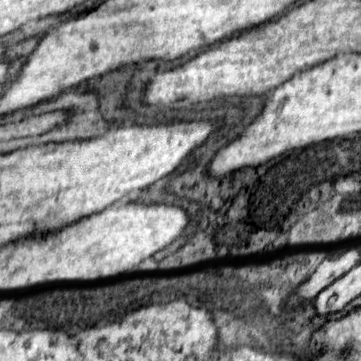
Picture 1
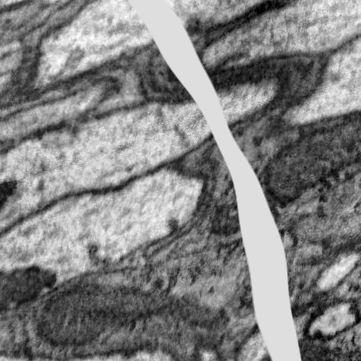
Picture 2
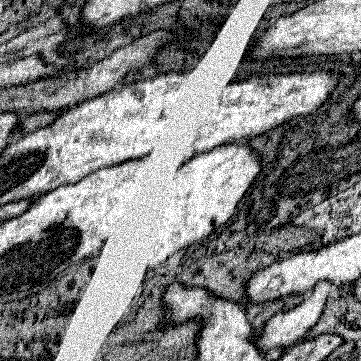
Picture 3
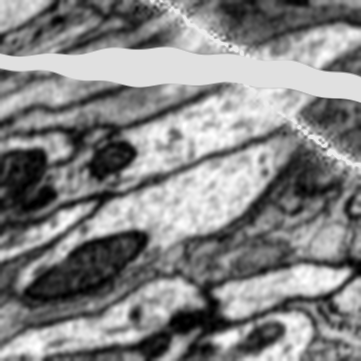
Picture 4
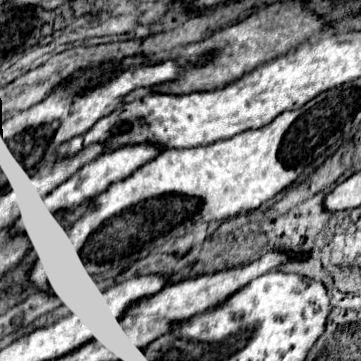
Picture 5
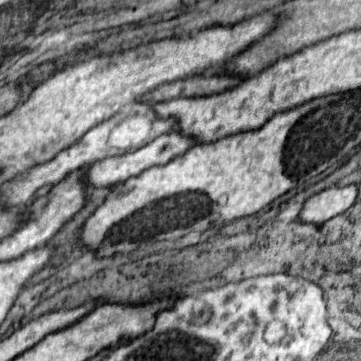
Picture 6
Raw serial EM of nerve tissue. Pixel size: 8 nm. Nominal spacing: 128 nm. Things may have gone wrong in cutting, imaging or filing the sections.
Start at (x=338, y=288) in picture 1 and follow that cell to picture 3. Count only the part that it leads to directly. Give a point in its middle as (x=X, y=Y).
(x=303, y=356)

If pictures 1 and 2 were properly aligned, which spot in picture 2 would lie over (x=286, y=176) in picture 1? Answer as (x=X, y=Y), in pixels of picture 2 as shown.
(x=297, y=157)

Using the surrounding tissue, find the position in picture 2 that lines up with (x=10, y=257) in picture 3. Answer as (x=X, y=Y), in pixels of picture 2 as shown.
(x=20, y=272)

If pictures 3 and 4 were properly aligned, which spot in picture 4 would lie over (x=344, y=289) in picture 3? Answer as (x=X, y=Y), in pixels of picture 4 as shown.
(x=336, y=304)

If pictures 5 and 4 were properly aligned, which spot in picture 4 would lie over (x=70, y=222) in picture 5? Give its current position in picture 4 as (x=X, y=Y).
(x=61, y=242)

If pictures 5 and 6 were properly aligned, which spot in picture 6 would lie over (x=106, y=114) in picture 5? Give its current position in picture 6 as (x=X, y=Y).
(x=98, y=124)

